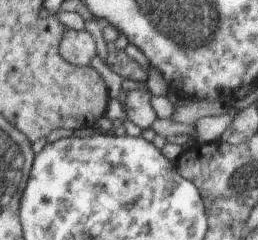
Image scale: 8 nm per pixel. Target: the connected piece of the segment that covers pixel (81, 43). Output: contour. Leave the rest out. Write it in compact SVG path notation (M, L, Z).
M69 29L64 32L60 40L60 56L63 56L73 65L89 66L92 58L96 56L96 42L89 31L85 29Z

